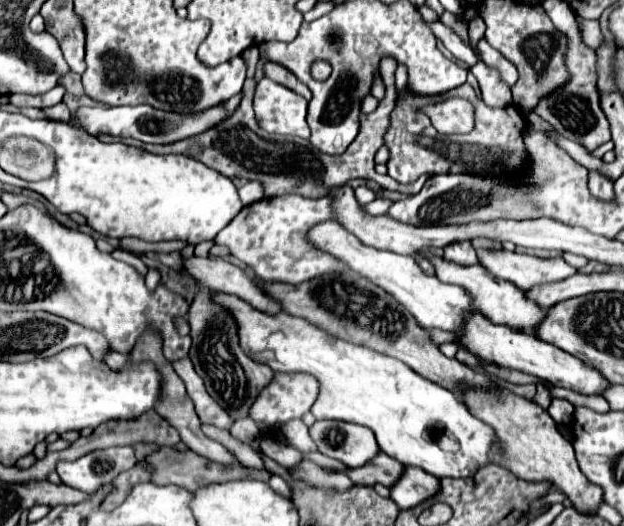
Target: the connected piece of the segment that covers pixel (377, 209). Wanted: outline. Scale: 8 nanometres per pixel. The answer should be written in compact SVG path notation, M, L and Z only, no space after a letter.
M378 197L378 199L374 199L372 203L368 203L368 205L362 205L362 211L370 213L372 217L378 217L378 215L384 215L384 213L388 211L390 203L392 203L390 199L382 199L382 197Z

